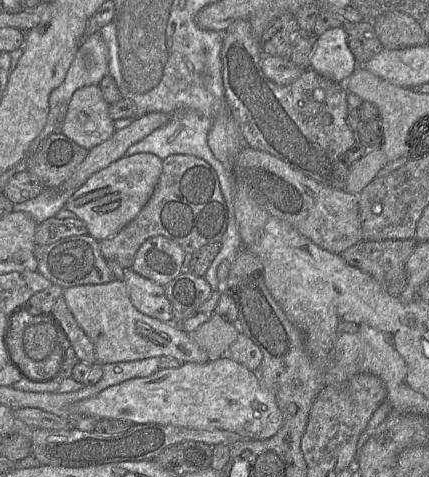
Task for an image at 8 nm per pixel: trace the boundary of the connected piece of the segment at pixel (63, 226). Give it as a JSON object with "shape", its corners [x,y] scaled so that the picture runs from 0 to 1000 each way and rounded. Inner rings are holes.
{"shape":[[[121,455],[86,472],[82,509],[84,514],[114,514],[147,499],[200,491],[205,491],[205,478],[189,459]]]}

